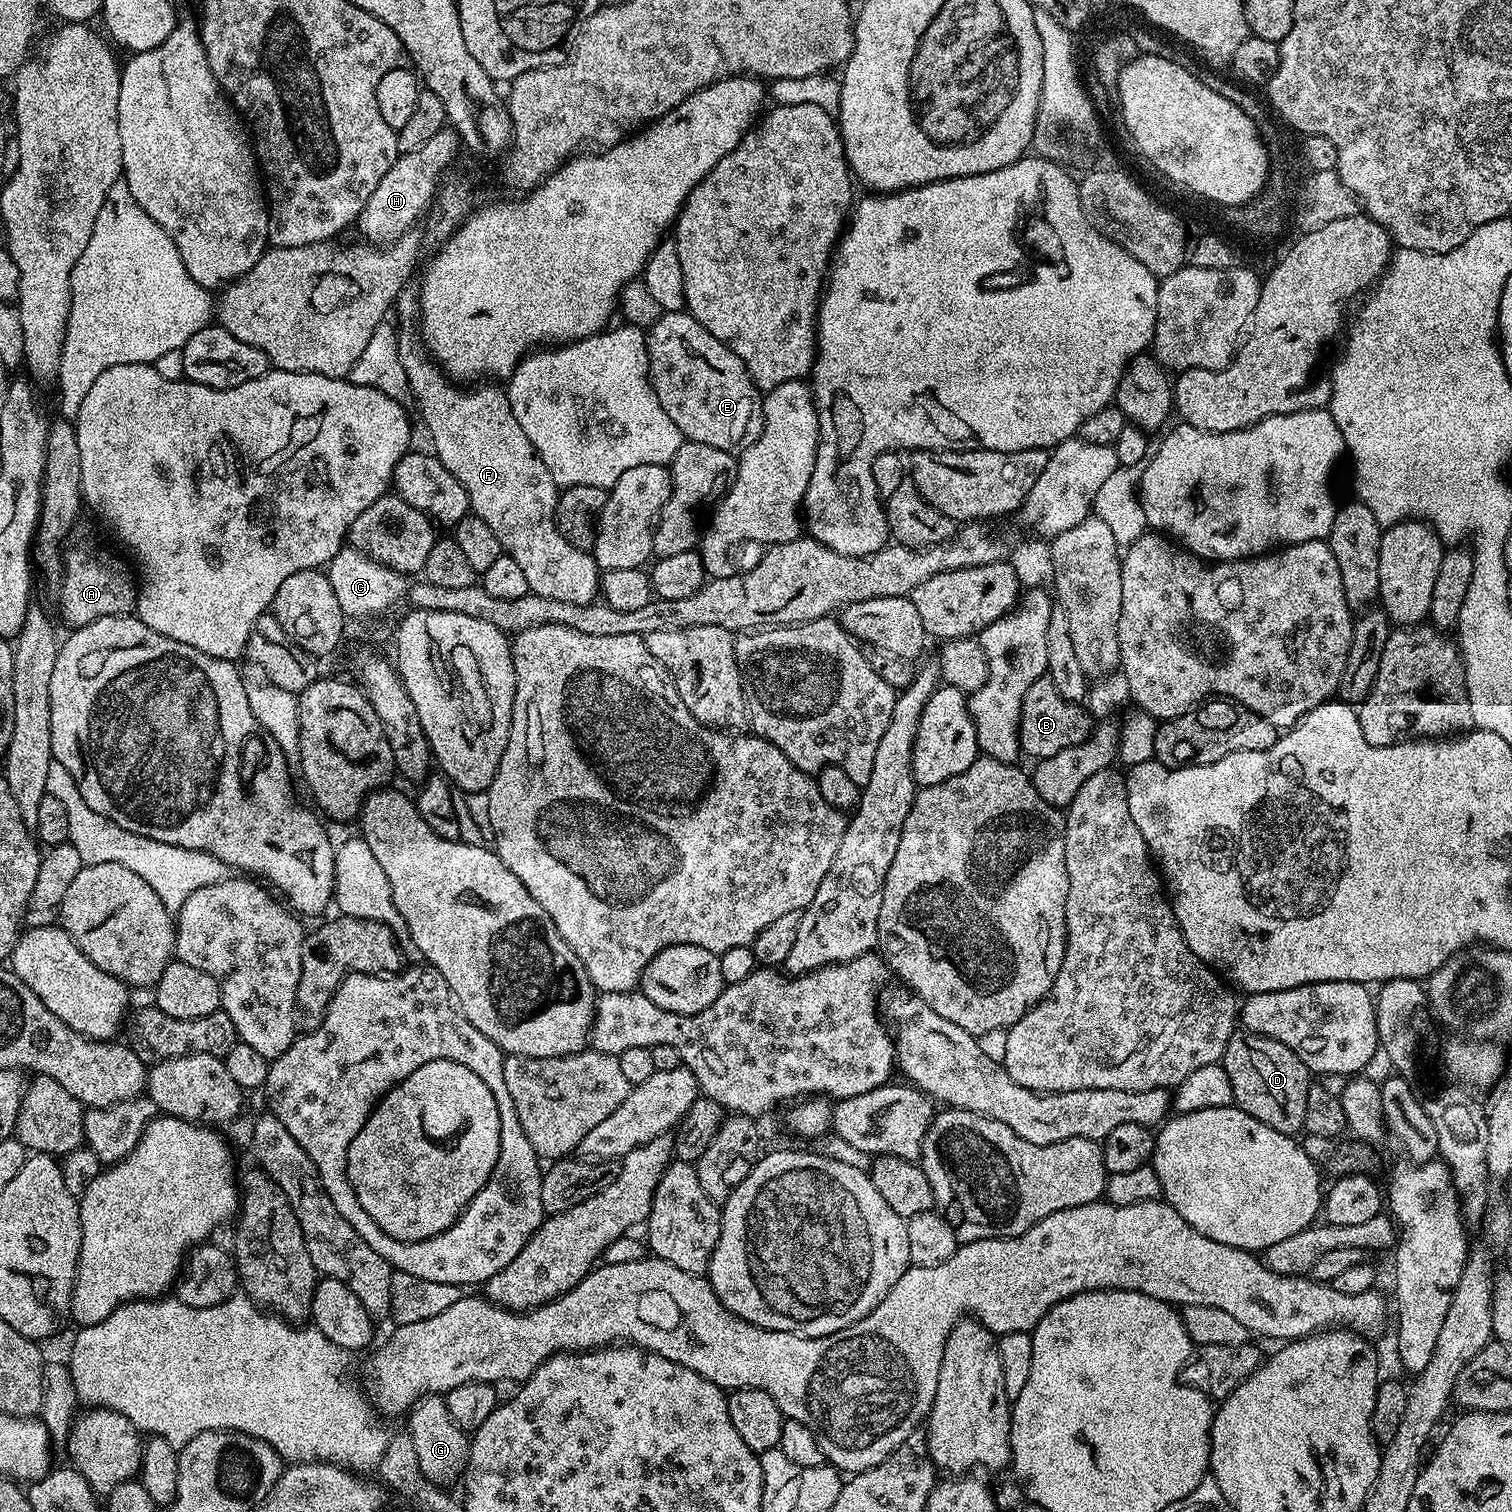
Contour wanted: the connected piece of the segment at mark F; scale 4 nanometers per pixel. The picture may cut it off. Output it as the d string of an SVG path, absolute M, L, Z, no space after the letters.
M401 331L397 344L402 370L406 370L406 378L410 382L414 408L420 411L424 428L432 439L431 451L442 462L442 466L446 466L446 470L450 470L450 474L462 482L468 495L471 515L482 518L482 522L494 530L494 538L498 538L503 555L518 562L522 574L526 574L529 593L542 598L558 598L558 602L593 603L600 592L602 570L596 565L591 551L570 546L570 542L566 542L556 528L558 486L546 462L542 462L522 426L518 426L518 418L514 418L514 410L510 410L507 391L492 382L484 382L479 386L461 386L453 382L432 359L415 331Z

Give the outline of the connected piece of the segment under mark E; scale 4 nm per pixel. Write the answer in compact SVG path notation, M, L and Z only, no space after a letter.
M661 311L658 322L647 329L648 337L648 374L652 377L652 388L658 394L658 402L666 414L678 426L684 440L706 442L706 446L718 446L739 454L764 433L764 401L761 389L750 378L742 358L734 354L706 326L698 323L688 311Z

